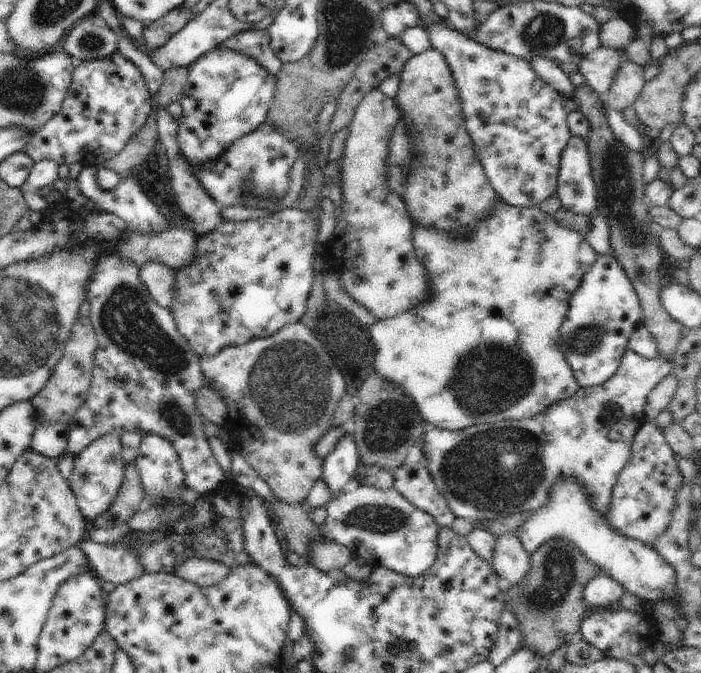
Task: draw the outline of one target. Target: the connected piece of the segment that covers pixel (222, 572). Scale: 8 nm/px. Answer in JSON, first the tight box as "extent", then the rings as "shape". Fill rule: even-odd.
{"extent":[175,557,231,587],"shape":[[[190,557],[175,573],[198,586],[209,587],[224,580],[230,571],[231,568],[224,563]]]}

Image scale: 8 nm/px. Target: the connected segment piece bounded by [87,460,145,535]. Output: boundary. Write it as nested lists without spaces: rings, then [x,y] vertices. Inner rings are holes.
[[[135,460],[125,466],[124,482],[118,496],[106,512],[87,526],[87,535],[94,529],[118,529],[141,507],[144,506],[145,490]]]

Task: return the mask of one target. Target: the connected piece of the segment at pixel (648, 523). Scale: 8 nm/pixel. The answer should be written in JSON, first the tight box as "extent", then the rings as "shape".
{"extent":[605,422,683,547],"shape":[[[645,422],[636,433],[629,461],[618,475],[605,520],[623,537],[631,538],[649,547],[668,530],[677,505],[677,494],[683,485],[675,452],[666,442],[665,434],[654,422]]]}

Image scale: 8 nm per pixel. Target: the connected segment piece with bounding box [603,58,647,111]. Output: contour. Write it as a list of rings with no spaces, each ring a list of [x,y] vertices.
[[[623,61],[621,69],[616,73],[610,90],[603,97],[603,101],[614,110],[623,111],[632,106],[641,95],[642,87],[647,83],[643,77],[644,69],[632,61]]]

